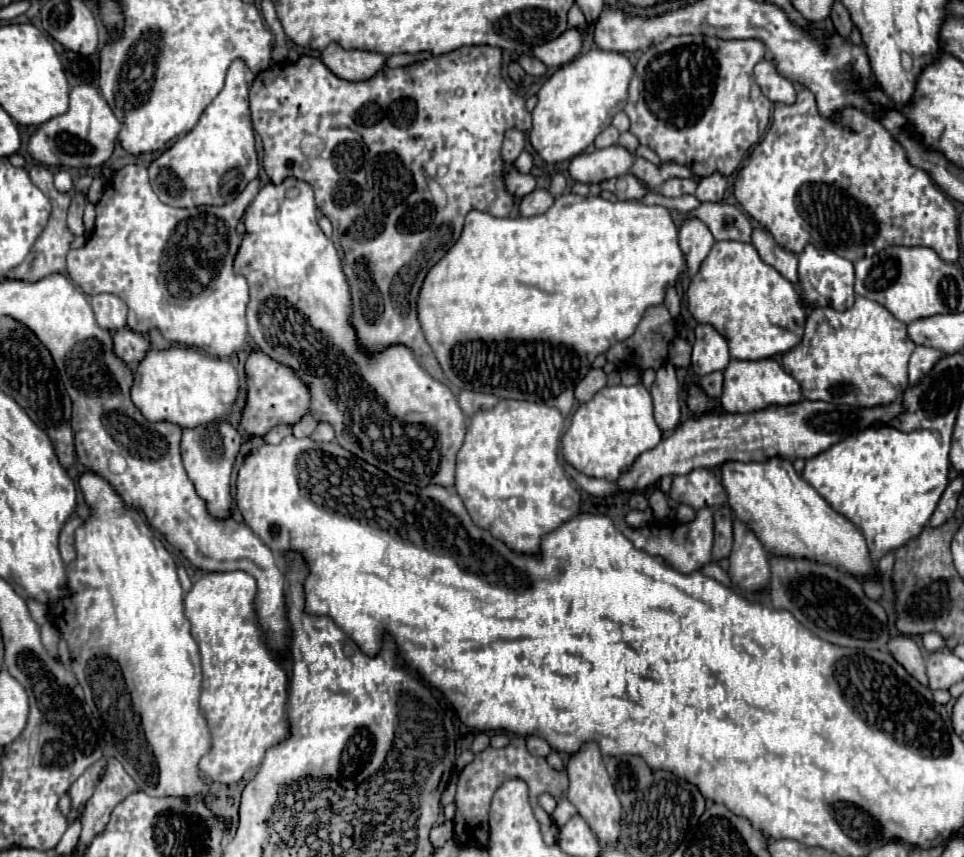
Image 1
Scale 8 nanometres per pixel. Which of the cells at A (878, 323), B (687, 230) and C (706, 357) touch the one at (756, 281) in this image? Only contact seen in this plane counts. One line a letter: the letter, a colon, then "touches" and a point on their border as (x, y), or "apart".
A: touches (802, 336)
B: touches (702, 260)
C: touches (718, 333)

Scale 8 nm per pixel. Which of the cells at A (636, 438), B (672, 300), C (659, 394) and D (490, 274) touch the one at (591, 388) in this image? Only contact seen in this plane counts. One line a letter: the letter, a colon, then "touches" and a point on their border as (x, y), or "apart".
A: touches (592, 397)
B: apart
C: apart
D: touches (578, 384)

